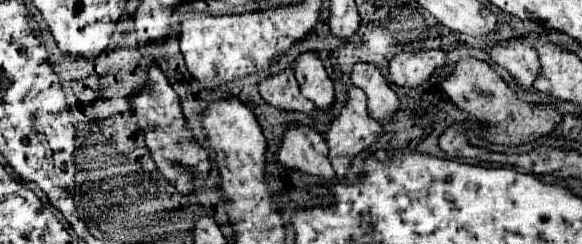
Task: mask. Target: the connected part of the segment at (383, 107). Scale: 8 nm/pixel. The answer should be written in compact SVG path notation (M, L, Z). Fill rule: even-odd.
M368 62L354 64L354 70L350 72L350 80L354 86L364 90L368 98L368 112L374 120L386 120L400 108L396 94L390 90L384 76L374 64Z

